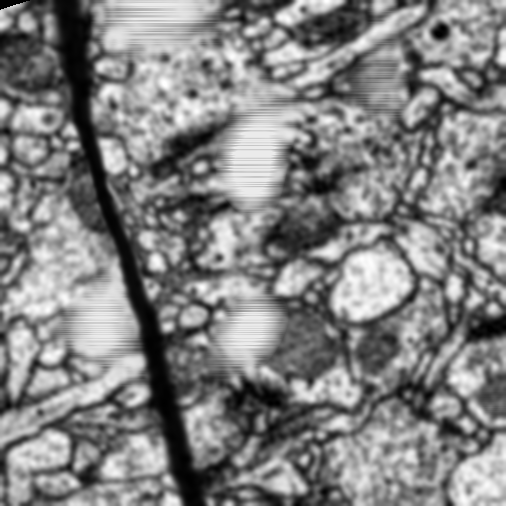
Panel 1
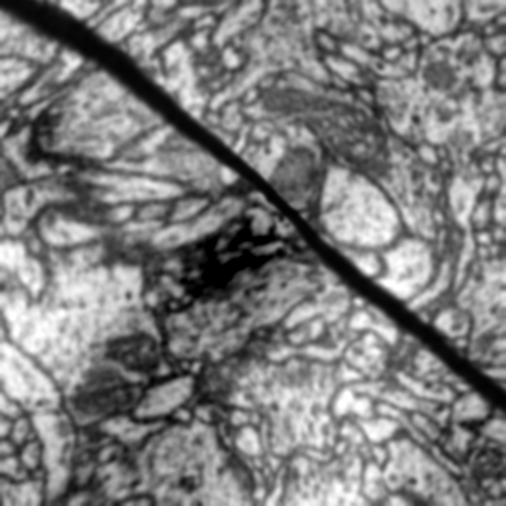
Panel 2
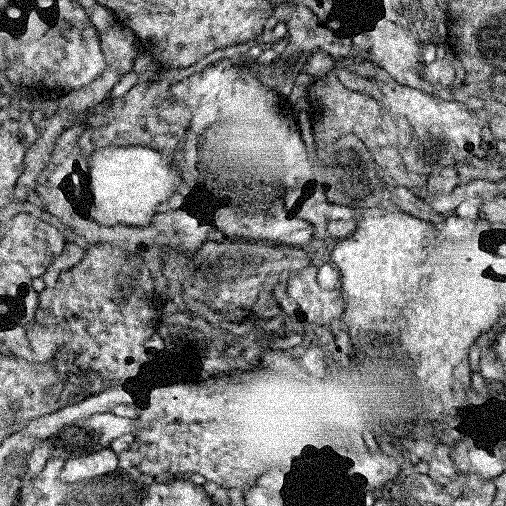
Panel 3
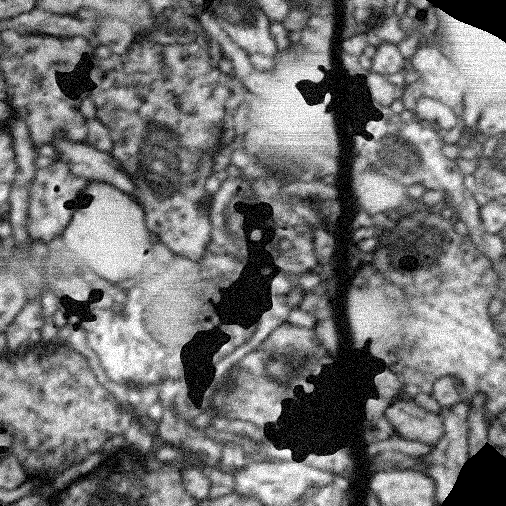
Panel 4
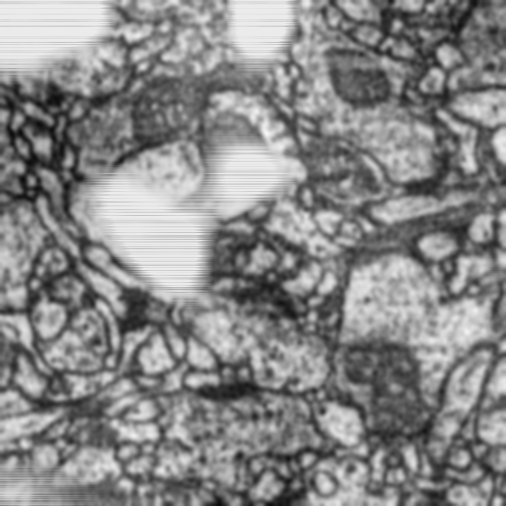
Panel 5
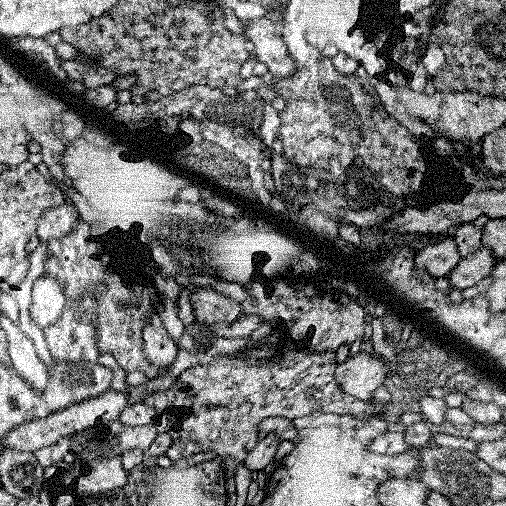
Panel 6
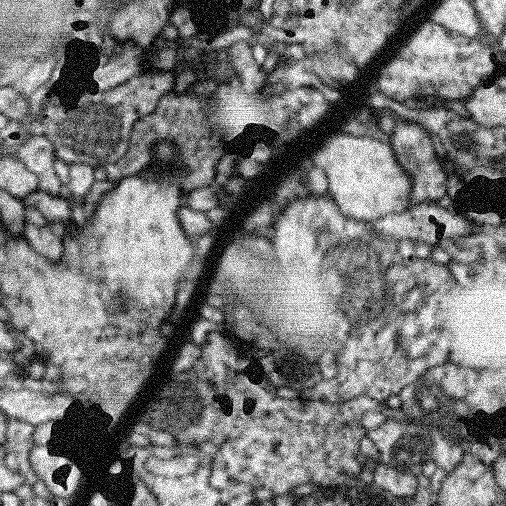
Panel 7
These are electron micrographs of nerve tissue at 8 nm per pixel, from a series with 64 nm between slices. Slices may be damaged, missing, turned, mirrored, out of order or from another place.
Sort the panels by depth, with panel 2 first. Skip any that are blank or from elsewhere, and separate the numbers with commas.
2, 5, 6, 1, 3, 4, 7

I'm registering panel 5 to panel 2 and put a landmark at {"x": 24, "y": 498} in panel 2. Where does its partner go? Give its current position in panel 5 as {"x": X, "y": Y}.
{"x": 467, "y": 503}

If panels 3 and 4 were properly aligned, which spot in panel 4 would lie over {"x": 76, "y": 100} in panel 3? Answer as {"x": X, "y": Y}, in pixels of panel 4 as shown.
{"x": 21, "y": 270}

